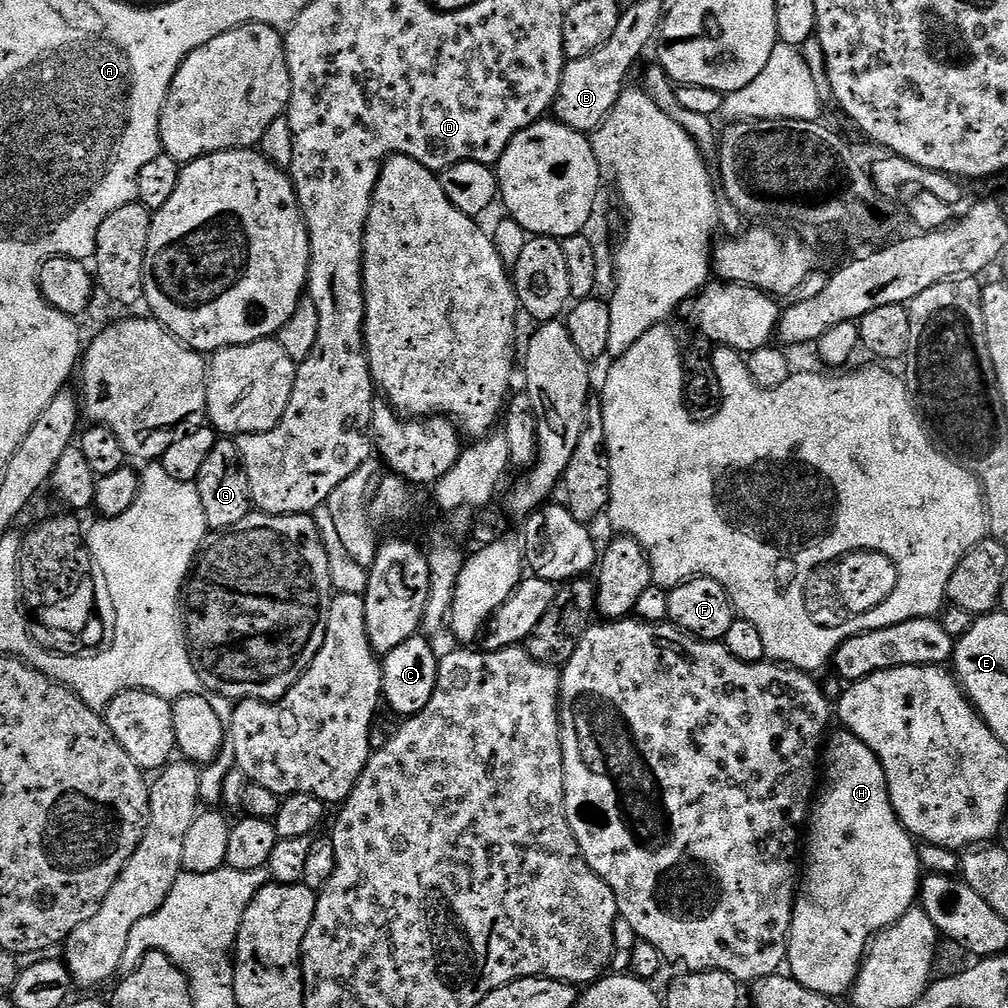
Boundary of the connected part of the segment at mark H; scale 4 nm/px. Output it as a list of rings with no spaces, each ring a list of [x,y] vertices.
[[[840,730],[840,733],[836,737],[834,736],[831,737],[826,754],[826,783],[823,785],[822,795],[819,797],[818,803],[811,809],[810,823],[806,829],[806,867],[802,872],[802,887],[796,897],[796,909],[792,912],[792,933],[788,936],[786,964],[789,969],[792,967],[790,969],[792,979],[797,980],[802,986],[806,986],[823,996],[840,998],[843,997],[844,991],[845,995],[855,985],[856,978],[860,974],[860,965],[863,964],[864,957],[876,933],[882,932],[885,928],[899,922],[917,903],[918,897],[921,895],[922,869],[917,841],[904,829],[904,824],[900,821],[895,806],[892,805],[886,774],[874,754],[874,750],[870,750],[870,746],[866,746],[866,742],[859,740],[853,732]]]

